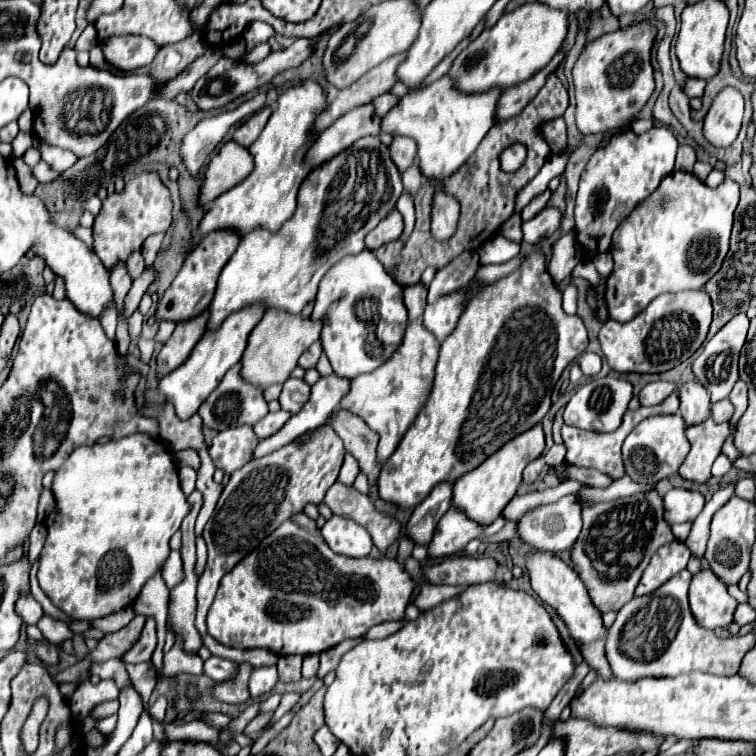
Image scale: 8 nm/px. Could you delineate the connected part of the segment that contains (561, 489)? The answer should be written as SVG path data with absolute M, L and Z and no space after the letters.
M567 481L567 483L561 483L557 485L555 489L545 489L545 491L533 491L533 493L527 493L527 495L515 495L509 505L503 509L503 517L507 521L513 521L513 519L519 519L521 515L525 515L529 509L537 507L537 505L543 505L543 503L549 503L549 501L559 501L563 495L567 493L577 493L583 485L577 481Z

